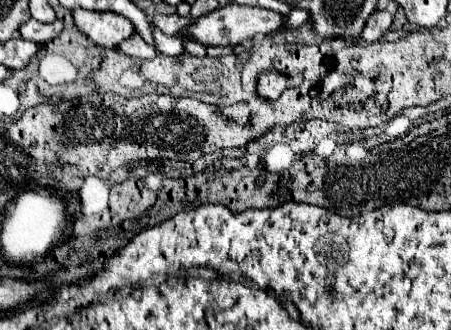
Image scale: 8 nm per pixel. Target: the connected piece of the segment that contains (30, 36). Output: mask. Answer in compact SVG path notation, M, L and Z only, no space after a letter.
M29 19L25 25L21 25L21 37L27 41L33 41L37 45L43 45L51 39L55 39L59 33L63 31L63 23L55 21L55 23L39 23Z

